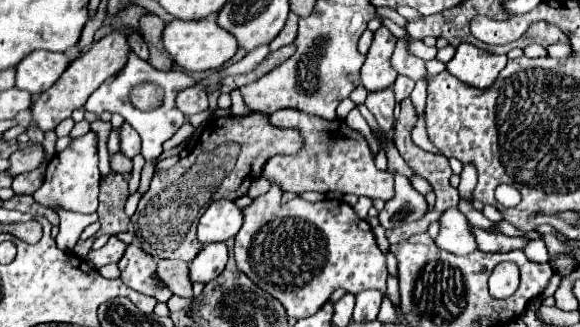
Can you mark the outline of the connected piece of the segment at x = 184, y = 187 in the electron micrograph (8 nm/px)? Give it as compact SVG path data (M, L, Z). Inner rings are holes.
M260 111L242 117L230 115L212 119L190 149L188 157L180 159L168 171L156 173L148 193L140 199L138 209L130 219L140 247L156 259L180 259L190 263L202 247L196 239L200 211L204 211L210 201L238 199L246 195L250 183L260 177L262 167L270 157L298 153L300 149L302 135L298 135L298 131L274 127L270 117ZM200 187L214 189L212 197L200 197Z

